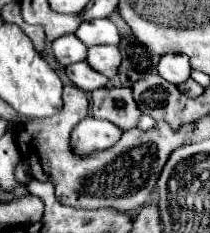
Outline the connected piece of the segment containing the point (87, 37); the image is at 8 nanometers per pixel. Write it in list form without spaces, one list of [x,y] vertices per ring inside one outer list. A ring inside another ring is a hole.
[[[109,19],[87,21],[87,23],[83,23],[75,31],[75,35],[87,47],[95,47],[95,45],[117,45],[119,43],[119,31],[117,31],[117,27]]]

